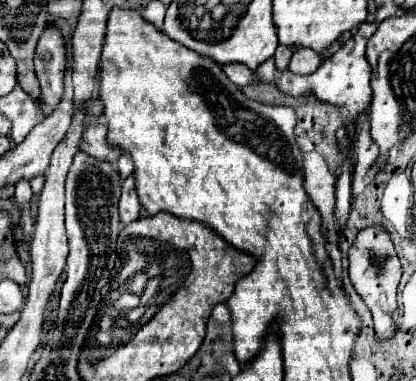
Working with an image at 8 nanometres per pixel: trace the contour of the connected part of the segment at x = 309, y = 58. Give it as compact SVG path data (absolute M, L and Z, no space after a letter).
M300 47L300 49L294 51L294 55L292 55L290 63L288 63L288 69L298 73L298 75L310 75L320 67L320 63L322 63L320 53Z

